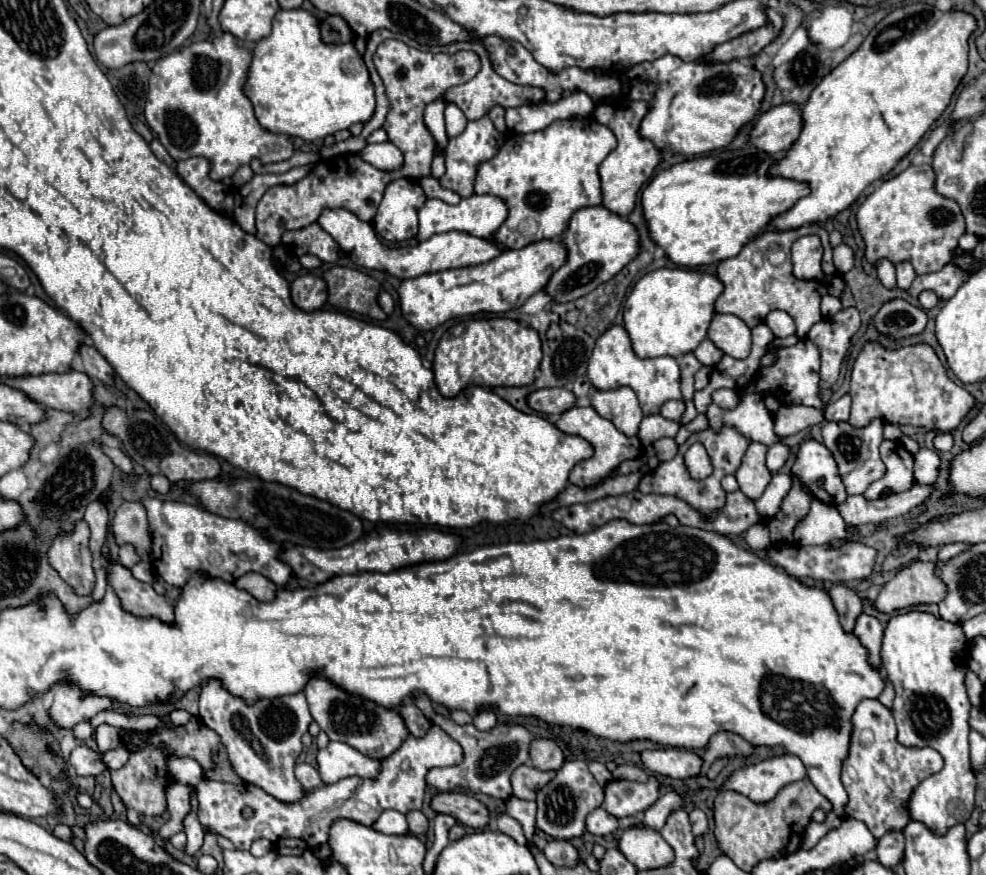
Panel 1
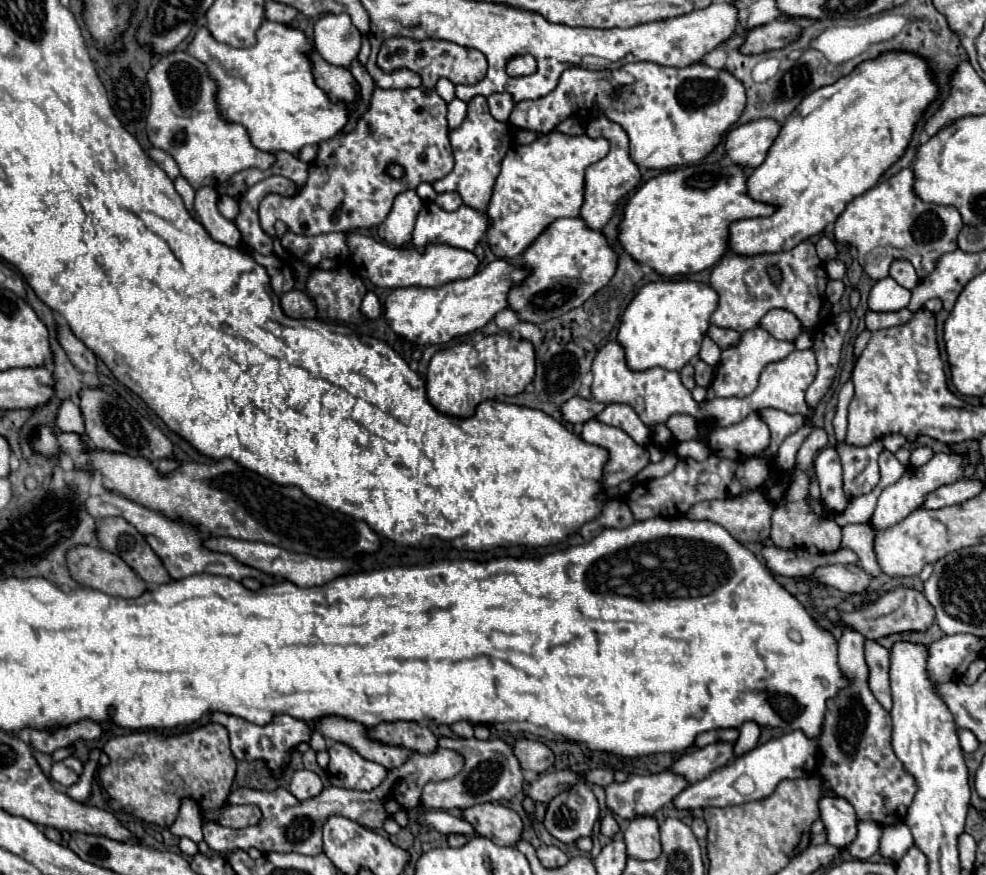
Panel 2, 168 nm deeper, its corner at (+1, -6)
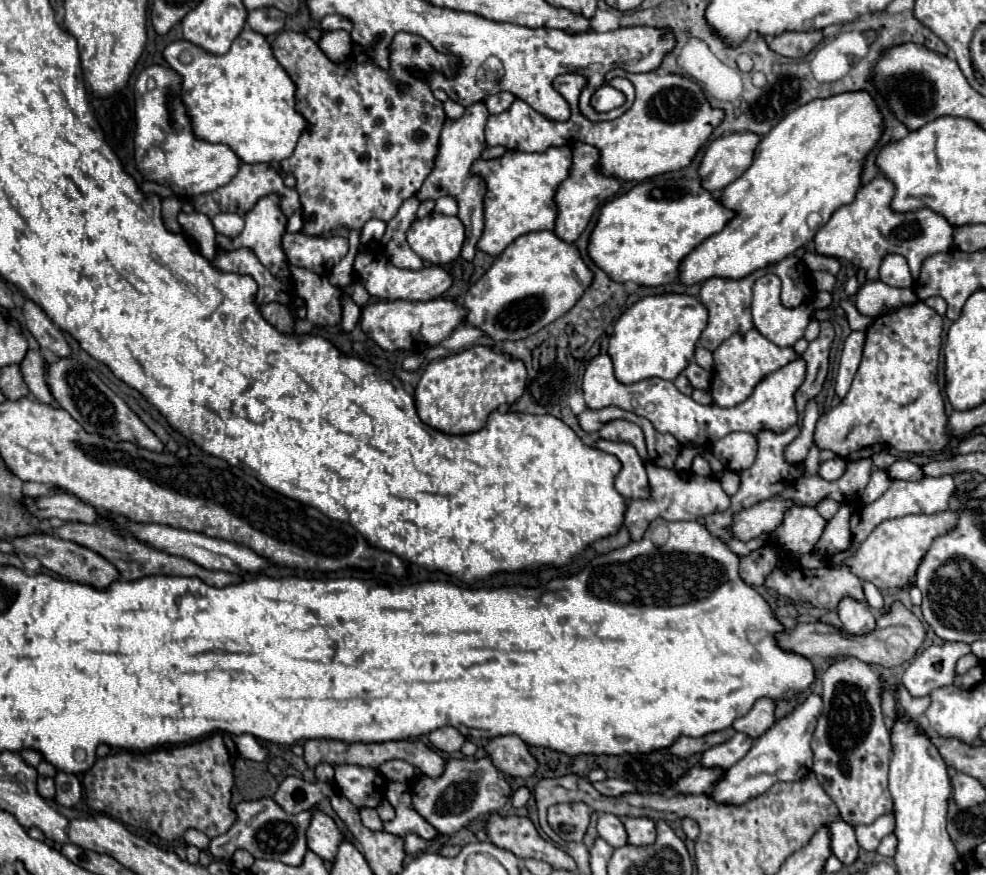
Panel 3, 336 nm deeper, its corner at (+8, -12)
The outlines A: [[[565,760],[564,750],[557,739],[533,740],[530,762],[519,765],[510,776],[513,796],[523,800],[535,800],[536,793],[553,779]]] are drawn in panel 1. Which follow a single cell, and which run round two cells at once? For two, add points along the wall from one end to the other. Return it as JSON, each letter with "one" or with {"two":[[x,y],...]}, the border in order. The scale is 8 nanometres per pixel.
{"A":{"two":[[528,763],[540,770],[552,770],[554,772]]}}

